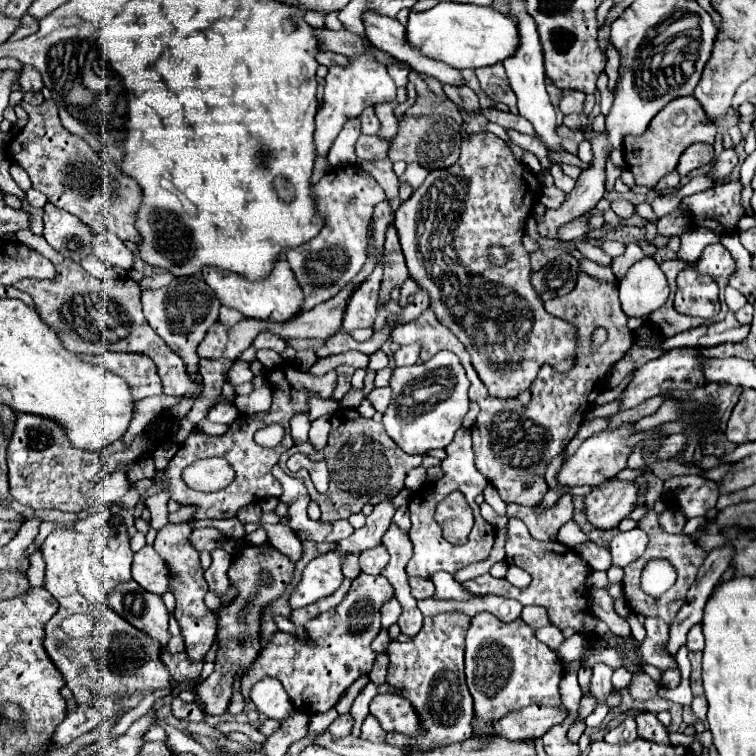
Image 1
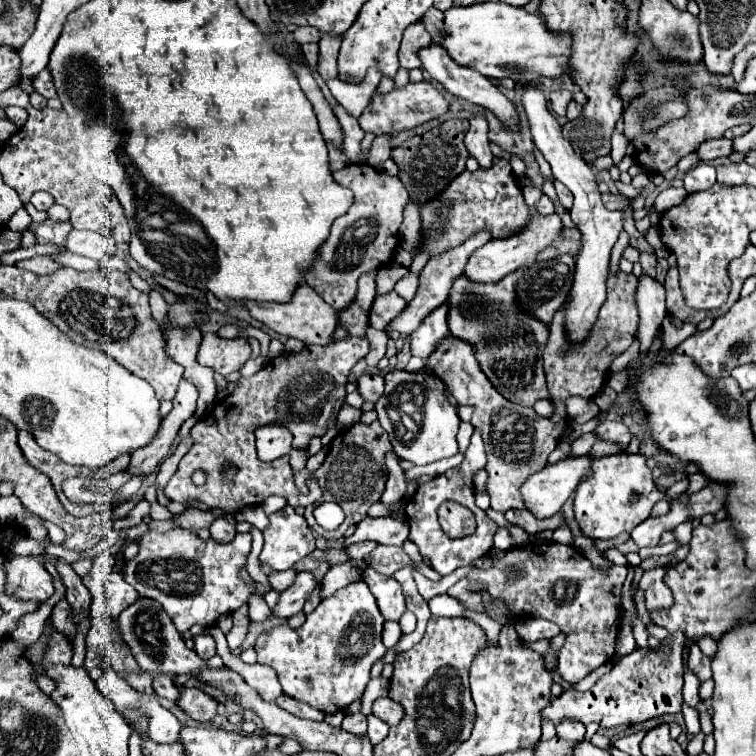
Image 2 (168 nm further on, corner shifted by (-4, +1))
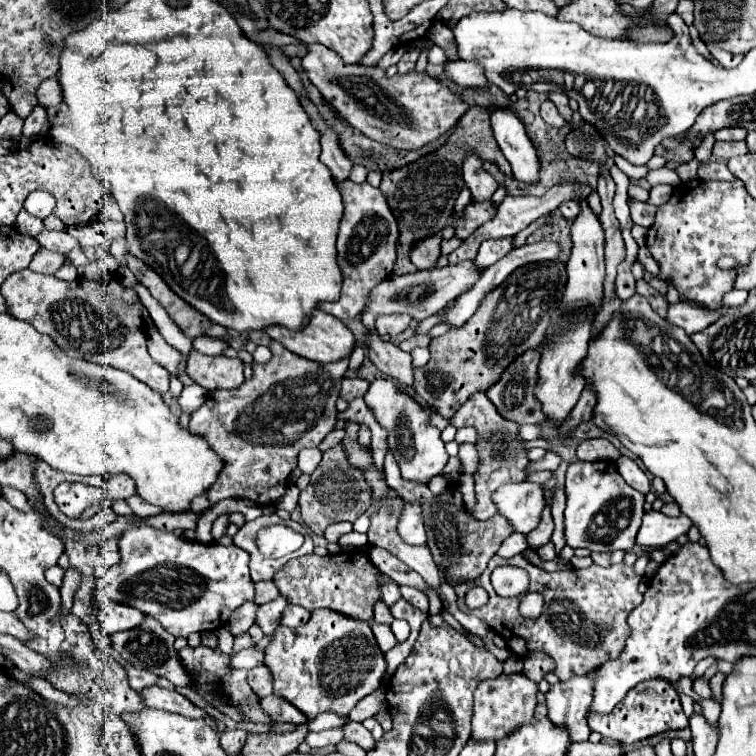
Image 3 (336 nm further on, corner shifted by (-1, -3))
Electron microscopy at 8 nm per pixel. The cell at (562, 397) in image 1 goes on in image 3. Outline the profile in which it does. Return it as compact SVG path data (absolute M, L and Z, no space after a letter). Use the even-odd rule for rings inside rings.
M477 391L475 395L469 397L469 401L457 411L457 415L451 417L453 427L463 427L463 425L473 425L477 427L477 451L479 451L479 469L475 473L475 491L477 491L477 505L475 505L475 517L485 521L497 515L497 507L493 505L493 493L497 487L505 483L515 483L515 481L525 481L527 479L527 467L529 467L529 457L527 449L523 445L527 441L519 439L519 425L505 419L499 415L497 407L489 401L489 397L483 391Z

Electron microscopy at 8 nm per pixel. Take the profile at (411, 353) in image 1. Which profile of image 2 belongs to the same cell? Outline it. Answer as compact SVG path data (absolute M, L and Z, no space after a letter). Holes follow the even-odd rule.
M448 301L436 307L424 323L420 323L418 331L412 333L412 355L426 359L434 349L434 343L440 341L448 333Z

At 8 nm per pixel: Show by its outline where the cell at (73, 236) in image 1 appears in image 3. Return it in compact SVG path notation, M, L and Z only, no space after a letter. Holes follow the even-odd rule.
M21 211L21 213L17 215L15 229L17 229L17 231L21 231L23 235L37 237L37 235L45 229L45 225L43 225L43 221L41 221L41 219L37 219L37 217L33 217L33 215L29 215L29 213Z

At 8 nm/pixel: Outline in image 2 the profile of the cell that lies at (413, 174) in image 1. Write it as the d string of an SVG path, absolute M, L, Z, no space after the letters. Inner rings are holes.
M348 165L334 173L334 181L348 187L354 193L354 203L344 217L338 217L332 225L328 241L320 247L320 253L306 273L306 283L336 311L344 311L352 299L356 299L356 287L360 275L378 271L392 263L392 255L398 247L398 229L402 225L402 213L408 203L408 191L398 177L390 177L370 165Z

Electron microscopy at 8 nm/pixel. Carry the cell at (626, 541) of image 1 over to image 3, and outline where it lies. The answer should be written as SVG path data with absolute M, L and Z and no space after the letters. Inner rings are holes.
M647 511L635 543L641 547L663 547L685 535L691 527L693 521L683 513L679 517L669 517L661 511Z

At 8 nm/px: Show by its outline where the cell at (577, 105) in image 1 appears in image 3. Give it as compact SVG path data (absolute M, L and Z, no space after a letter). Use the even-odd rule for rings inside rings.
M549 99L543 101L543 105L541 105L541 117L543 117L543 121L545 121L547 125L551 125L551 127L555 127L555 129L561 129L561 127L565 125L565 119L557 113L555 103L551 103Z

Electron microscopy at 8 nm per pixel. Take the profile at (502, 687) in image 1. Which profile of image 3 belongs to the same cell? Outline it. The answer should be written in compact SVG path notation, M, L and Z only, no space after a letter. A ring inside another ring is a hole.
M525 673L499 675L495 679L485 679L477 685L473 693L473 721L471 721L471 739L473 741L501 741L509 737L517 727L529 723L533 719L537 707L537 683L531 681Z

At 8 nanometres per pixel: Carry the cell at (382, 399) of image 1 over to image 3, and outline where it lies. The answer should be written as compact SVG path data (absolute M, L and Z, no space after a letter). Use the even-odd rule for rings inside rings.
M343 379L341 397L347 401L353 401L357 397L365 397L367 389L369 389L369 381L365 379Z

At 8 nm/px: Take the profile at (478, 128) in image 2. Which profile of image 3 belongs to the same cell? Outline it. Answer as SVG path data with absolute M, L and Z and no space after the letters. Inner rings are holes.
M467 153L463 159L463 179L467 187L471 189L471 197L481 201L481 199L491 199L491 195L497 189L495 177L483 169L483 161L477 153Z

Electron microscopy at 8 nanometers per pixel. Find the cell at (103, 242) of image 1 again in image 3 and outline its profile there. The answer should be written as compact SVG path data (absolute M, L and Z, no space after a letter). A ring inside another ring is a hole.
M45 229L35 239L39 241L41 247L51 249L51 251L57 251L57 253L63 253L63 255L67 255L73 249L81 249L79 241L75 237L71 237L67 231L47 231Z

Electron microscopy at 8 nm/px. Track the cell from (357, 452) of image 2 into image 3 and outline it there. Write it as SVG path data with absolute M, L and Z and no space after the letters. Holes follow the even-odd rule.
M335 445L333 449L323 453L323 459L319 467L311 475L311 483L307 489L301 491L299 495L299 509L305 525L317 533L323 535L327 525L337 523L337 521L355 521L373 501L373 489L367 483L365 471L353 467L349 463L349 457L345 453L345 445Z

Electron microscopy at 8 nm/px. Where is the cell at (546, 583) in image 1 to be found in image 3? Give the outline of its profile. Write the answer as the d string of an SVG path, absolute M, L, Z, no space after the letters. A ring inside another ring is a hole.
M495 555L487 571L483 571L477 579L471 581L473 585L481 585L489 591L489 603L483 605L481 609L465 607L463 597L469 589L467 581L453 583L453 589L457 593L459 609L483 619L491 629L495 629L495 633L499 633L507 641L507 647L513 653L523 657L531 651L545 651L555 659L555 675L561 681L567 681L575 675L585 675L593 667L603 665L605 661L617 659L621 655L621 651L625 649L625 641L629 637L627 615L643 599L643 595L637 591L641 579L635 575L633 567L619 563L611 567L591 565L587 569L573 569L573 571L531 573L529 593L535 591L543 595L543 611L537 619L527 619L519 613L523 595L503 599L493 591L489 573L493 571L495 565L519 565L523 569L531 569L529 563L523 559L523 555L515 555L511 559L501 559Z

